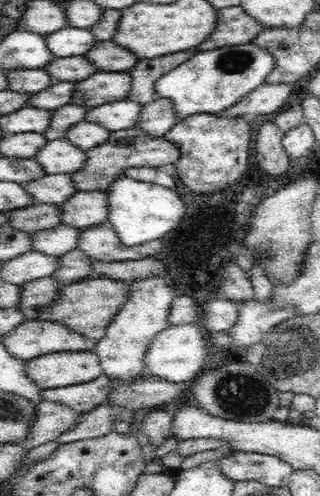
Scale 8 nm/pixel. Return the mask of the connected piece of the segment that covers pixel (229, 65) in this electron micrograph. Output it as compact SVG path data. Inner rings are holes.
M252 42L222 46L190 56L187 61L162 74L155 81L154 89L159 98L172 100L174 111L180 120L194 114L215 115L264 84L274 66L274 56Z

